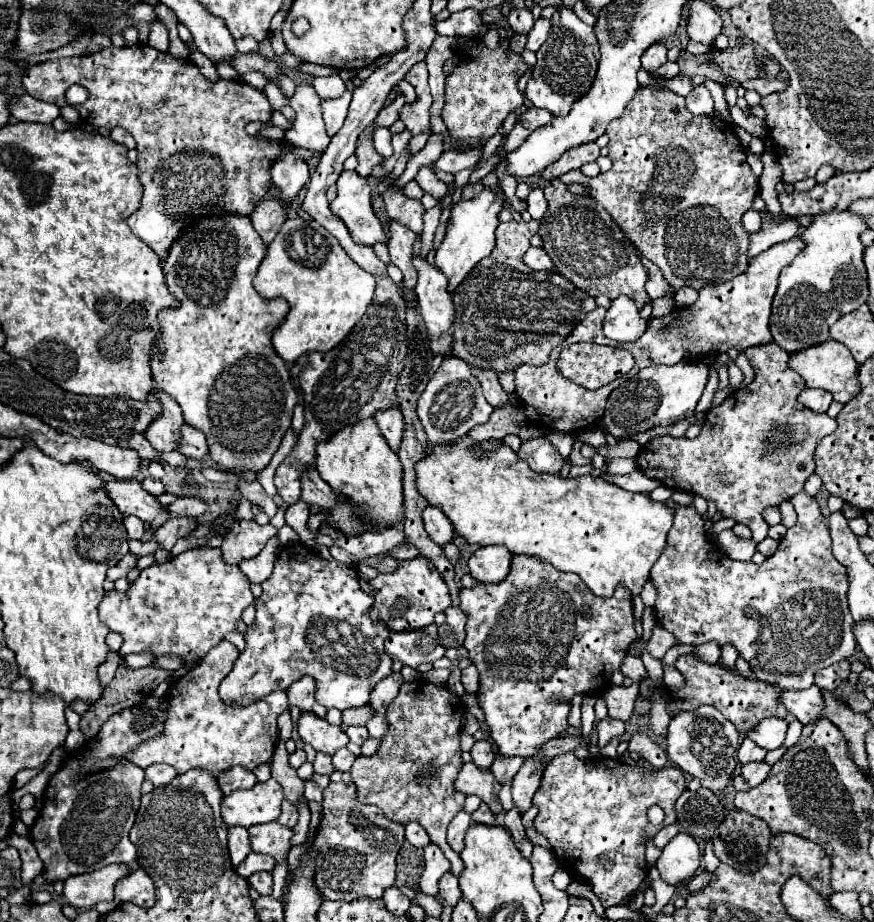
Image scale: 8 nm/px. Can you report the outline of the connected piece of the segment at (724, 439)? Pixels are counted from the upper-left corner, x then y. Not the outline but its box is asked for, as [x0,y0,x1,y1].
[637,342,837,542]

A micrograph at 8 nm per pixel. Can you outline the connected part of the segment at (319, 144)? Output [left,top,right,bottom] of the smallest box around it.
[285,84,329,152]

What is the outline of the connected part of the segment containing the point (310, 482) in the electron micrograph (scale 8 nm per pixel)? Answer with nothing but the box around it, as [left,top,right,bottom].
[301,468,337,510]

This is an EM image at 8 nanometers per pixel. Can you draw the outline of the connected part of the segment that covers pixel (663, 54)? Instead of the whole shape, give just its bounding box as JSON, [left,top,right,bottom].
[641,42,667,72]

